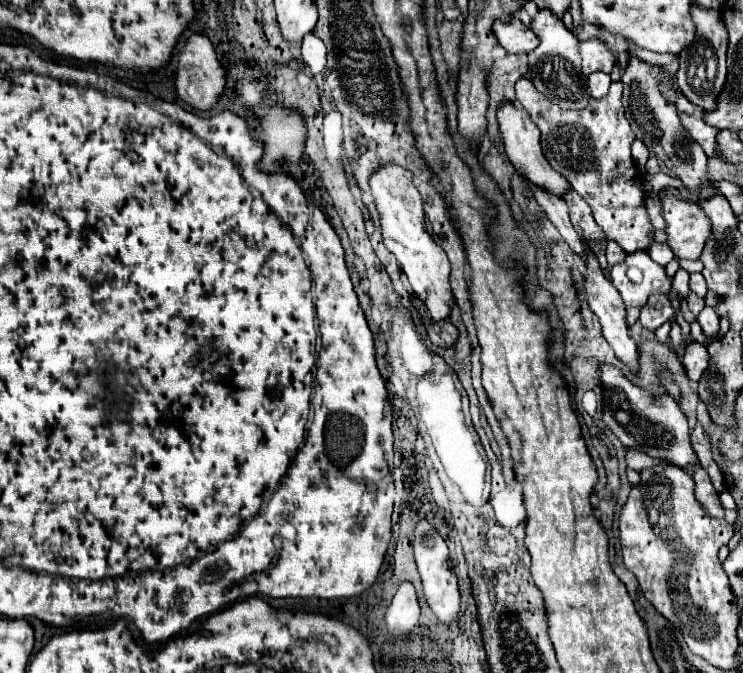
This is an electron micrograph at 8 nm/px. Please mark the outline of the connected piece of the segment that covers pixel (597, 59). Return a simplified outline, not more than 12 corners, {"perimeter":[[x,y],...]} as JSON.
{"perimeter":[[600,39],[580,43],[582,73],[610,73],[614,57]]}

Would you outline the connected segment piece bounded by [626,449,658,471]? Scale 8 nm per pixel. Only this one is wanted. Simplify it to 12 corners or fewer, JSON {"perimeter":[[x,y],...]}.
{"perimeter":[[626,451],[626,465],[634,471],[658,463],[644,453]]}

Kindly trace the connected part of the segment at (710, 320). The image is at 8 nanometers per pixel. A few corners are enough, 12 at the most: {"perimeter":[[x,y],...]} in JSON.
{"perimeter":[[712,307],[698,315],[702,331],[708,337],[718,331],[718,315]]}

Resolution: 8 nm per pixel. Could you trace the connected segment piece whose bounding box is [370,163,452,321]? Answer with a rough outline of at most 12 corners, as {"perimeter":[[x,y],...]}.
{"perimeter":[[412,171],[370,175],[386,249],[436,321],[450,315],[450,263],[426,231]]}

